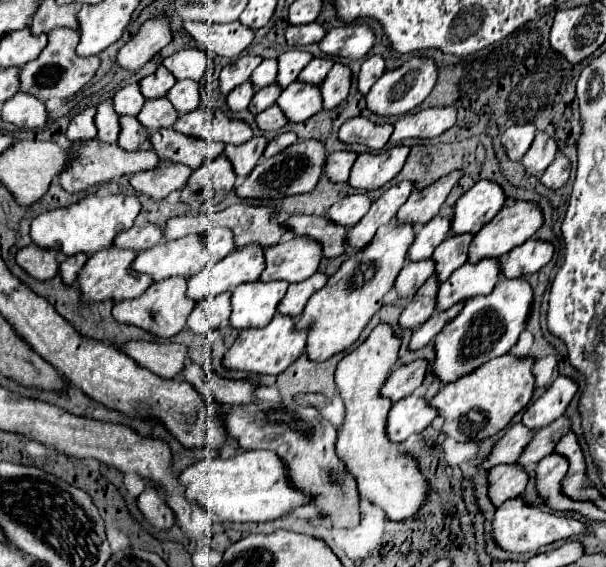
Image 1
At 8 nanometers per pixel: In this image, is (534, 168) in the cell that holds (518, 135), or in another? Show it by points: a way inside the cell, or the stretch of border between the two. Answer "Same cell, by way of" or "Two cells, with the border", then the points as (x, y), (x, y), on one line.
Two cells, with the border (520, 161), (530, 149), (537, 131)

